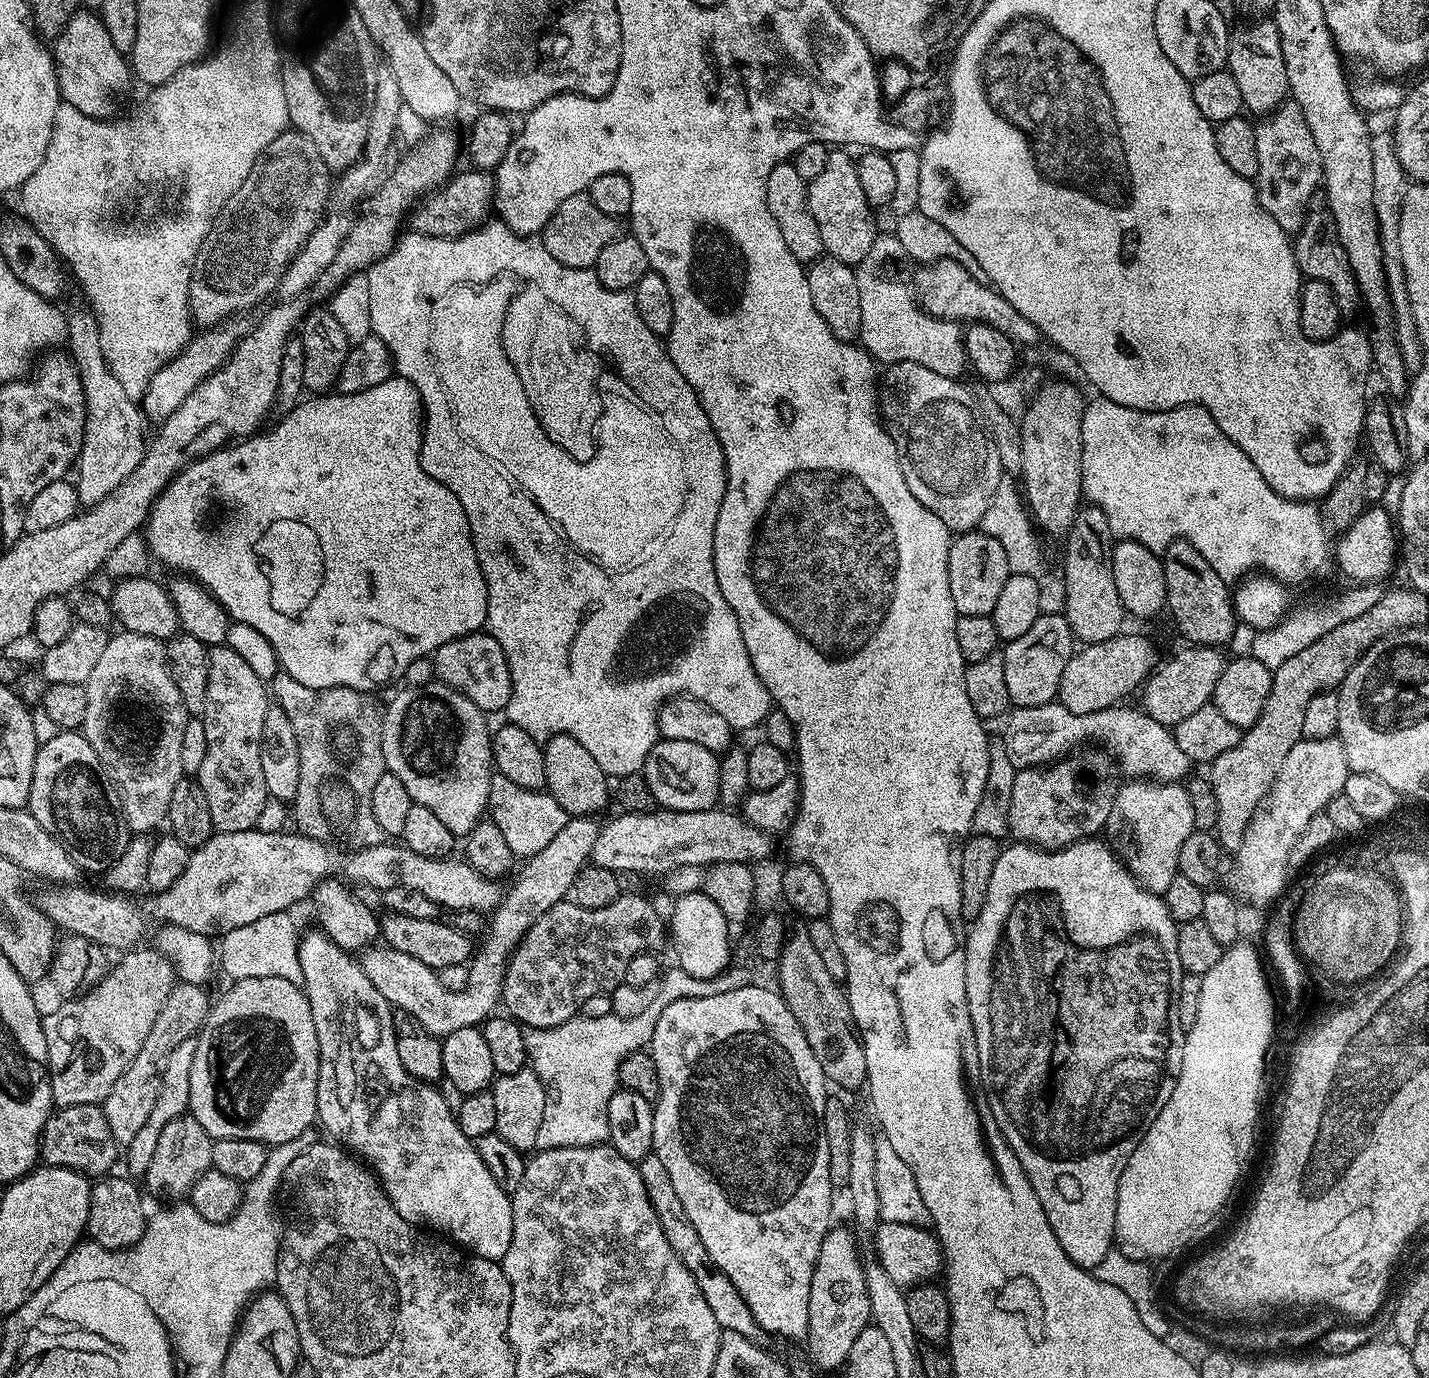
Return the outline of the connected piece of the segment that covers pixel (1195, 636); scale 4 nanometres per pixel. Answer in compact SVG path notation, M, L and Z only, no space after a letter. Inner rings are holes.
M1175 540L1162 553L1166 574L1166 608L1172 611L1176 628L1185 636L1189 645L1204 644L1208 648L1220 648L1238 629L1236 607L1232 605L1233 593L1229 581L1224 580L1185 540Z

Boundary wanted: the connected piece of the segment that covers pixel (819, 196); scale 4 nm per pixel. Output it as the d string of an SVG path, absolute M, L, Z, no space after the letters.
M829 151L822 174L810 181L809 210L818 224L818 234L822 234L825 253L838 258L843 264L860 266L868 260L878 229L872 221L874 209L869 204L866 194L862 194L862 182L858 182L856 160L844 152L847 151Z

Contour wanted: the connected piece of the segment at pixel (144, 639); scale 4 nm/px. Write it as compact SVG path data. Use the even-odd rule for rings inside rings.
M117 631L109 635L106 650L90 674L86 685L86 718L82 734L94 746L104 775L116 785L120 793L120 805L124 820L132 834L152 834L159 824L163 825L170 810L170 797L174 786L184 776L182 770L182 733L190 713L180 698L180 691L168 669L168 654L165 645L152 636Z

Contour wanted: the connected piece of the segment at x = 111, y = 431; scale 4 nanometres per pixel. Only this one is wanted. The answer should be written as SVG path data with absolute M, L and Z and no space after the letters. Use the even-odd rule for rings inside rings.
M81 306L73 313L70 312L67 317L66 348L71 355L72 363L80 371L80 381L84 391L84 405L86 406L86 426L84 427L80 455L77 456L74 465L74 483L81 505L91 506L102 502L102 498L106 498L106 494L110 494L110 490L114 490L122 481L130 478L130 474L134 474L138 462L142 462L146 447L146 436L144 440L146 417L141 405L137 403L133 396L126 394L126 390L122 390L122 384L114 378L114 374L108 369L108 363L102 354L100 327L92 310Z

